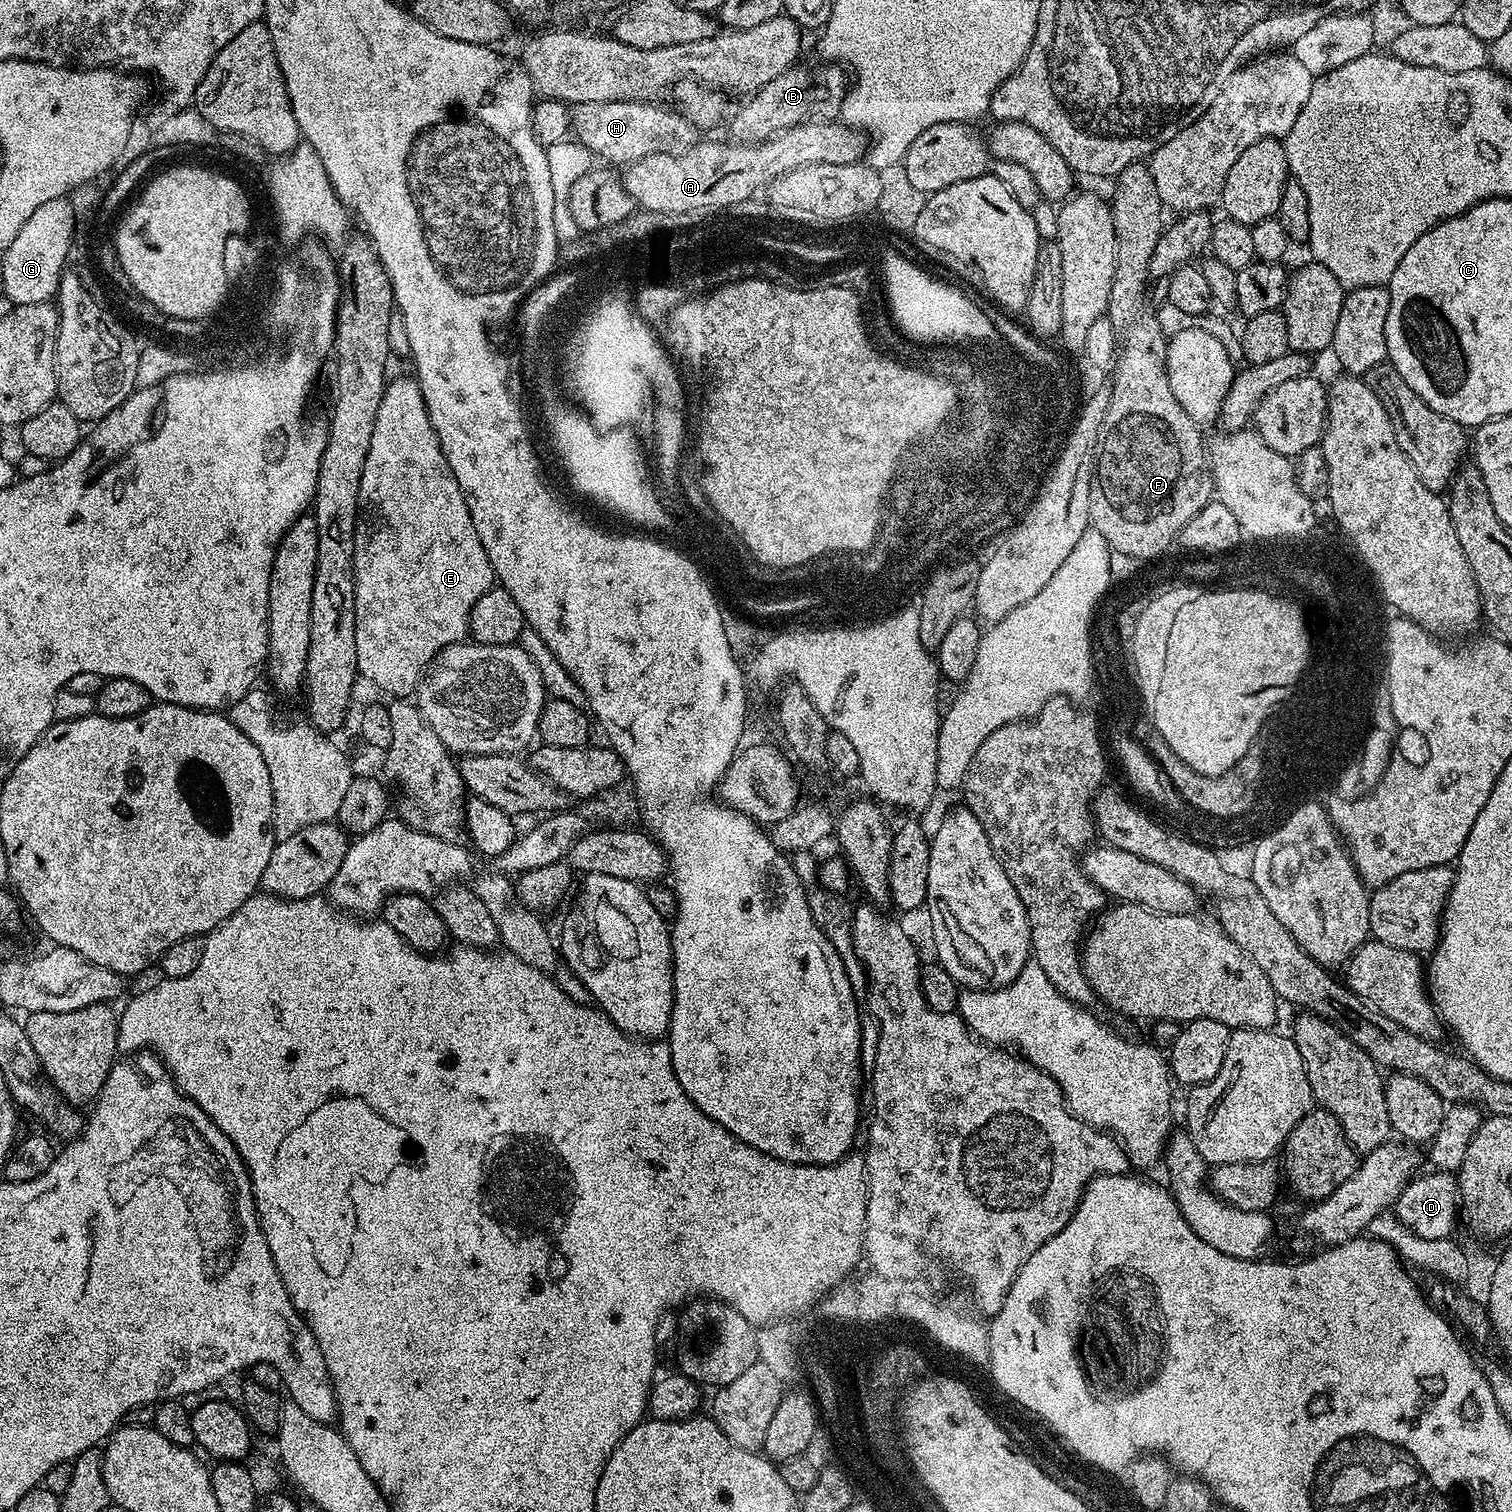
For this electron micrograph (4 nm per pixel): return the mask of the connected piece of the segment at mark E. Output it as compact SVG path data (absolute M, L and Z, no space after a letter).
M415 379L396 380L385 387L382 402L378 406L378 418L374 418L374 435L370 437L370 454L366 454L366 466L362 466L362 482L358 494L358 514L354 534L354 646L356 647L356 670L376 688L389 692L392 698L408 698L419 689L426 669L440 655L440 651L451 644L461 643L469 635L471 610L478 598L494 587L492 563L474 530L466 498L442 454L442 446L430 426L430 414L422 398L422 390Z

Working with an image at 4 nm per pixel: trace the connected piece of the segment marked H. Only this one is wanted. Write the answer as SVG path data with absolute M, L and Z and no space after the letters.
M606 101L586 102L572 108L572 132L587 146L593 157L609 165L634 162L655 152L687 150L697 143L698 129L685 115L678 116L666 108L655 108L652 102Z

